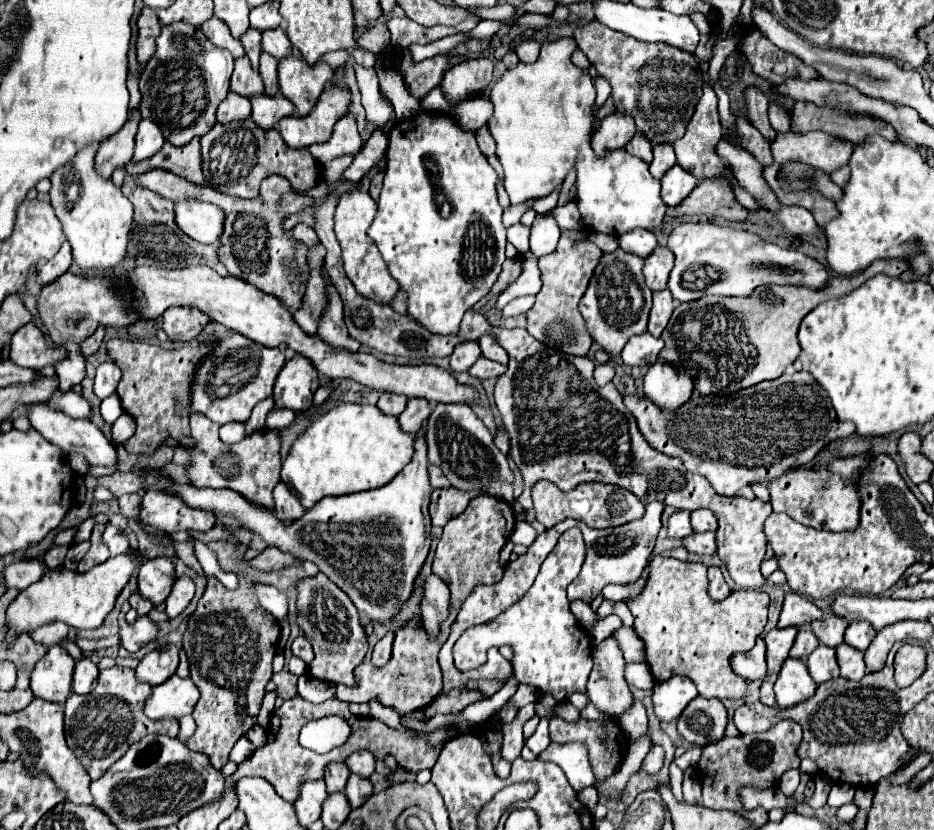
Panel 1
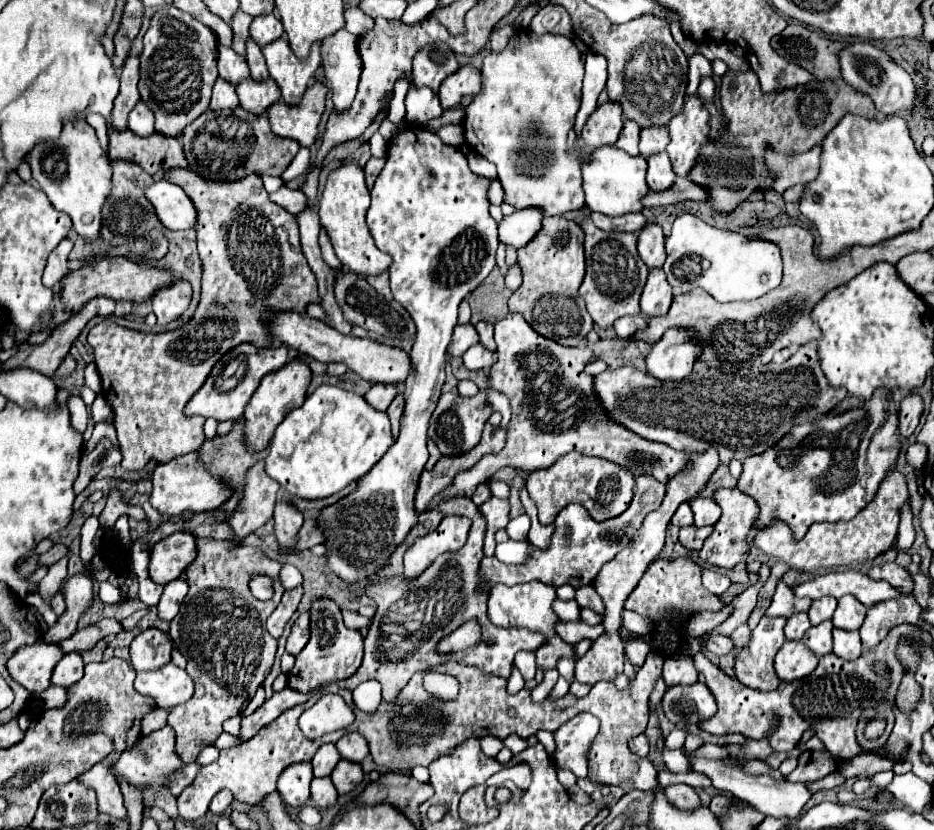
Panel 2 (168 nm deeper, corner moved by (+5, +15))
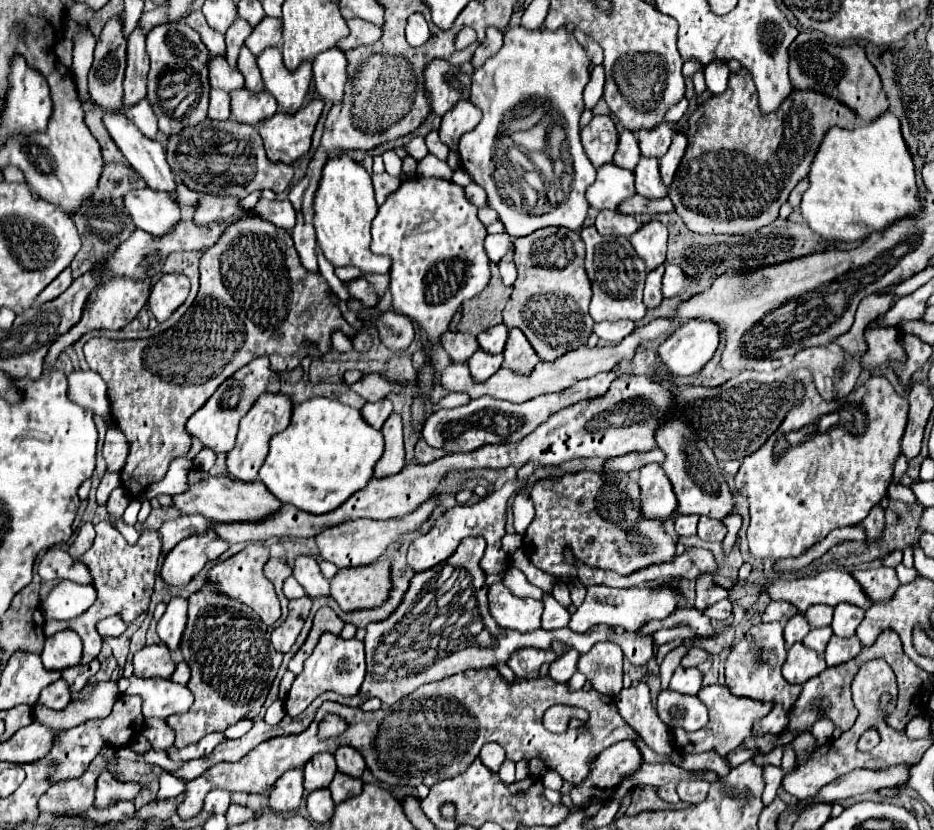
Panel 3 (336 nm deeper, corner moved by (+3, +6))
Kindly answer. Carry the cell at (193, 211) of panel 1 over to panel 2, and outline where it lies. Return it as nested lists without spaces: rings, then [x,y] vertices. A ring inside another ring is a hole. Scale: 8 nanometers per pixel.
[[[160,179],[148,189],[144,189],[144,197],[150,201],[154,207],[154,213],[158,221],[170,229],[170,231],[180,231],[180,229],[192,229],[196,223],[196,209],[192,201],[188,201],[188,195],[182,193],[182,189],[166,179]]]

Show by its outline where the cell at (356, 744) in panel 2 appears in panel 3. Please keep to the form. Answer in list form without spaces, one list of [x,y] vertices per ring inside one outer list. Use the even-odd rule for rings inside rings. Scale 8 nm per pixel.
[[[342,746],[336,750],[336,764],[338,764],[338,770],[342,774],[348,774],[352,778],[360,778],[364,768],[366,768],[366,762],[362,758],[362,754],[358,754],[358,750],[354,750],[352,746]]]

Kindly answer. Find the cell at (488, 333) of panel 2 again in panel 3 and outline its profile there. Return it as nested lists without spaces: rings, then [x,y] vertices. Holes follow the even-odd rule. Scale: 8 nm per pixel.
[[[504,324],[492,326],[492,328],[488,328],[488,330],[478,334],[480,348],[486,350],[488,354],[500,354],[504,350],[506,338],[508,338],[508,328]]]

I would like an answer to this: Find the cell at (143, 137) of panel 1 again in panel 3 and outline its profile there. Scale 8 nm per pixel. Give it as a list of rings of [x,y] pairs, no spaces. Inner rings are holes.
[[[144,98],[142,102],[138,102],[136,106],[132,106],[132,108],[124,108],[124,112],[126,112],[128,120],[132,120],[132,122],[136,124],[136,128],[138,128],[144,136],[148,136],[148,138],[152,138],[152,140],[158,136],[156,116],[154,116],[150,104],[146,102],[146,98]]]

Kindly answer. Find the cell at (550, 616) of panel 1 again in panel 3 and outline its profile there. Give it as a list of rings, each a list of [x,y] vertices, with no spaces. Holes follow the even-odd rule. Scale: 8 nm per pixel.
[[[494,584],[488,590],[490,614],[500,628],[510,628],[518,632],[530,632],[542,624],[542,600],[518,598],[504,584]]]

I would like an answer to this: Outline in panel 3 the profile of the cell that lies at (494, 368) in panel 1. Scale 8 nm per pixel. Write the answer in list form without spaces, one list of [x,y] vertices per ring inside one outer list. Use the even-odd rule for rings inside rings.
[[[478,350],[472,354],[472,358],[468,360],[470,366],[470,374],[476,382],[484,382],[488,380],[502,364],[502,354],[486,354],[484,350]]]

